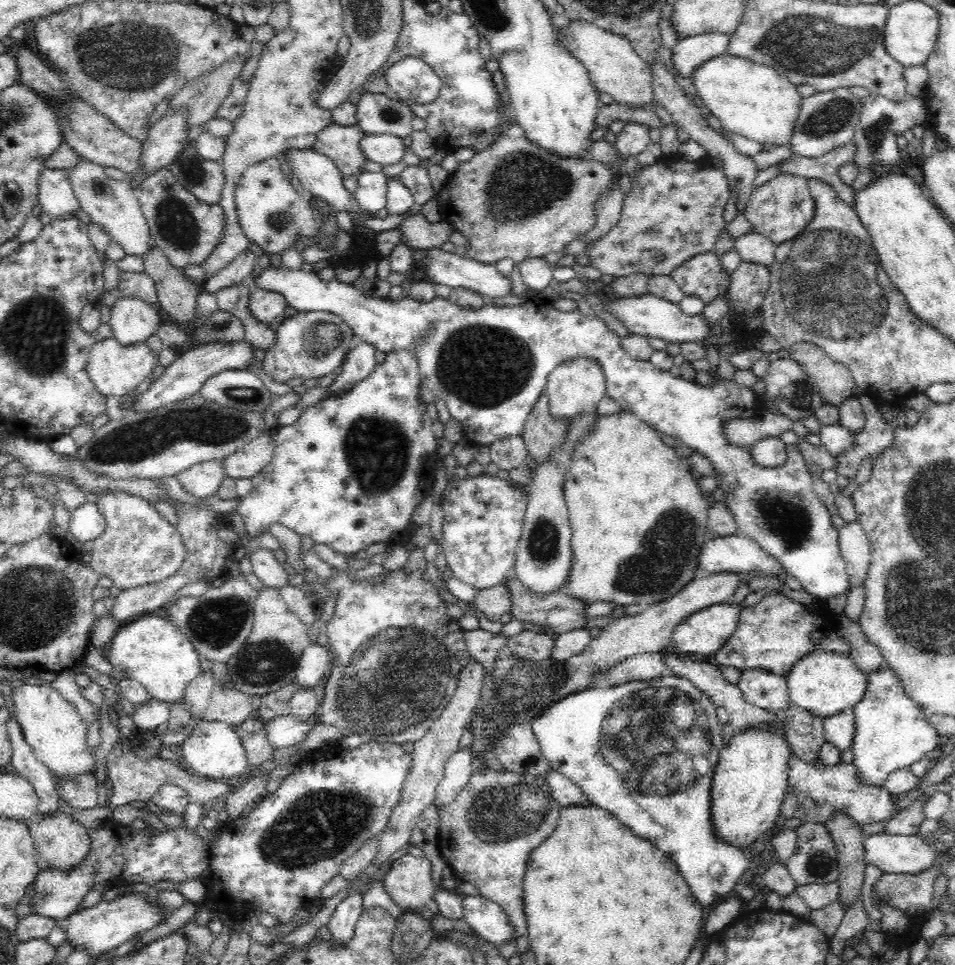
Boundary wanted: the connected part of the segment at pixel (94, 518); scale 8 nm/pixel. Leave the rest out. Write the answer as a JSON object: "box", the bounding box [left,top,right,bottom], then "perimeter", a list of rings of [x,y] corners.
{"box":[68,501,106,546],"perimeter":[[[86,501],[85,504],[71,512],[68,539],[75,546],[96,540],[105,525],[106,519],[98,511],[96,504]]]}

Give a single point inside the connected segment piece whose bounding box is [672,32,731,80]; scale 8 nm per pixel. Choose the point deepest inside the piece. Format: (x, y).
(687, 55)

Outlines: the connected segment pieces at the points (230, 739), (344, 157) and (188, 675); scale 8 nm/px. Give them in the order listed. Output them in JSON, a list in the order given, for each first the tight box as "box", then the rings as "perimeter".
[{"box":[182,721,247,779],"perimeter":[[[200,721],[182,741],[182,755],[187,770],[200,777],[214,779],[241,778],[246,774],[247,758],[245,748],[235,729],[224,721]]]},{"box":[312,124,366,178],"perimeter":[[[329,124],[316,137],[312,148],[328,158],[340,169],[342,177],[350,178],[358,174],[366,161],[360,148],[360,141],[365,135],[357,125],[344,126]]]},{"box":[104,616,201,704],"perimeter":[[[143,616],[122,626],[115,632],[104,655],[116,671],[126,674],[126,679],[140,682],[152,699],[169,704],[183,700],[189,682],[201,673],[201,658],[193,644],[173,621],[158,616]]]}]

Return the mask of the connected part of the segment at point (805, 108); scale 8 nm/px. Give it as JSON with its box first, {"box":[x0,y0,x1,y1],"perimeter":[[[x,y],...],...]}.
{"box":[789,87,861,158],"perimeter":[[[846,87],[835,88],[828,92],[815,92],[809,97],[801,98],[799,113],[789,140],[793,154],[818,158],[832,149],[847,145],[855,135],[861,108],[861,99],[850,93]]]}

